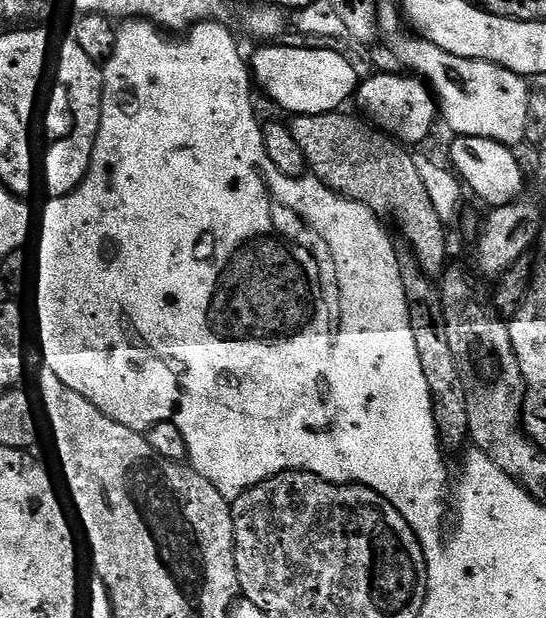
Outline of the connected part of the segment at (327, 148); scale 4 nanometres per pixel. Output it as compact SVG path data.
M345 112L303 113L288 122L289 130L303 147L312 176L344 197L363 203L378 217L393 220L409 240L408 248L421 264L422 271L428 277L440 278L450 260L449 241L445 238L447 223L431 203L430 192L419 173L418 158L413 158L404 144L381 128Z

